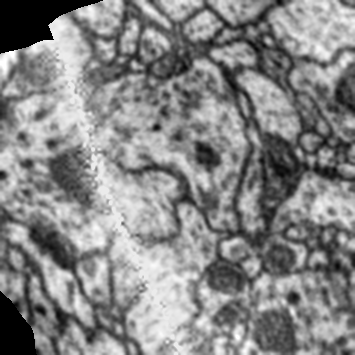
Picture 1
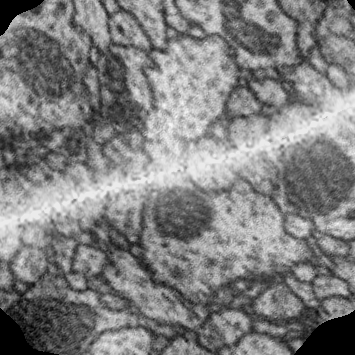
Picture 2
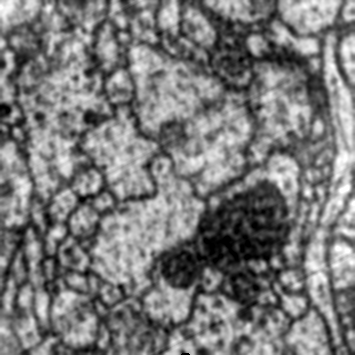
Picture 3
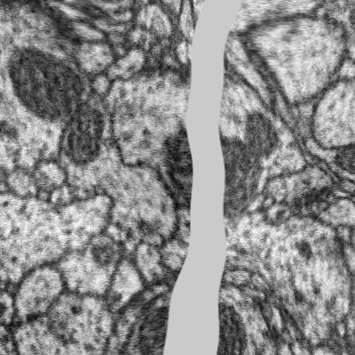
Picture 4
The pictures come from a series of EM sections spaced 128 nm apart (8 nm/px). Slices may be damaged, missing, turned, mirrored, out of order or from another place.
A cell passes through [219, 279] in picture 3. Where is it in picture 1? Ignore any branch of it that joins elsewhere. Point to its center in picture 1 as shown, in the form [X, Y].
[252, 265]

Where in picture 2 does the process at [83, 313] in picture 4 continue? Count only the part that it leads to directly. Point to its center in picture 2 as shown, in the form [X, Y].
[122, 27]

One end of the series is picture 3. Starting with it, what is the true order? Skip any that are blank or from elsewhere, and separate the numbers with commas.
3, 1, 2, 4

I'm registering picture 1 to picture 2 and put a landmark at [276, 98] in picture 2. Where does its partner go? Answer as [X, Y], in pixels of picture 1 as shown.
[82, 268]

